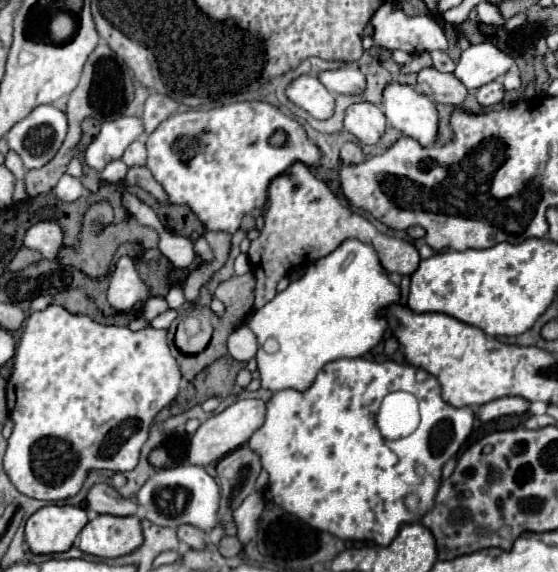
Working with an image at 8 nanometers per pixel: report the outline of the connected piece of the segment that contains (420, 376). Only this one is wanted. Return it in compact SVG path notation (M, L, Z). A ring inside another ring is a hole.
M368 359L332 361L322 367L316 383L308 391L278 391L266 403L266 409L268 419L246 443L256 455L262 457L262 463L268 463L270 479L264 497L314 529L326 531L344 541L372 539L382 547L388 547L388 543L392 543L402 525L416 523L428 513L428 507L432 507L432 499L440 485L444 463L458 453L474 423L472 407L456 409L444 403L436 377L432 377L424 369L398 365L394 361L376 363ZM394 391L406 391L418 397L420 425L408 437L388 441L376 431L370 413L378 413L382 397ZM408 497L414 497L418 501L418 509L408 507Z

